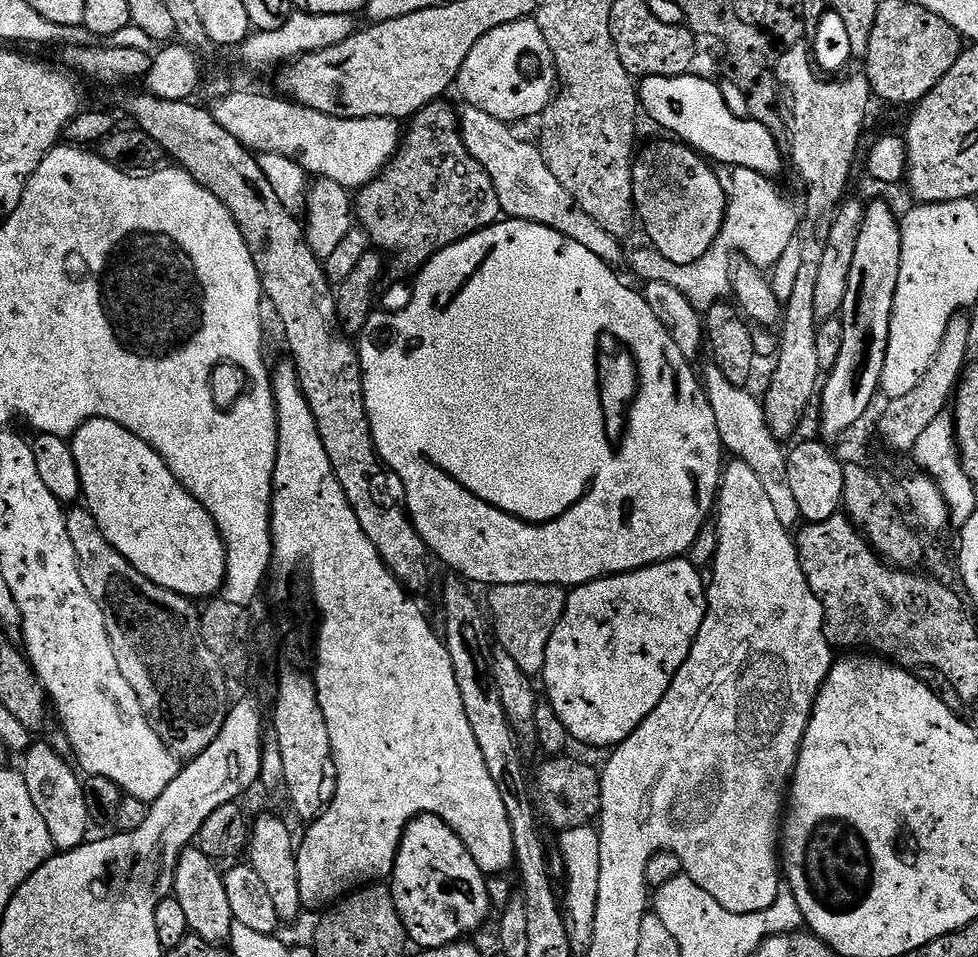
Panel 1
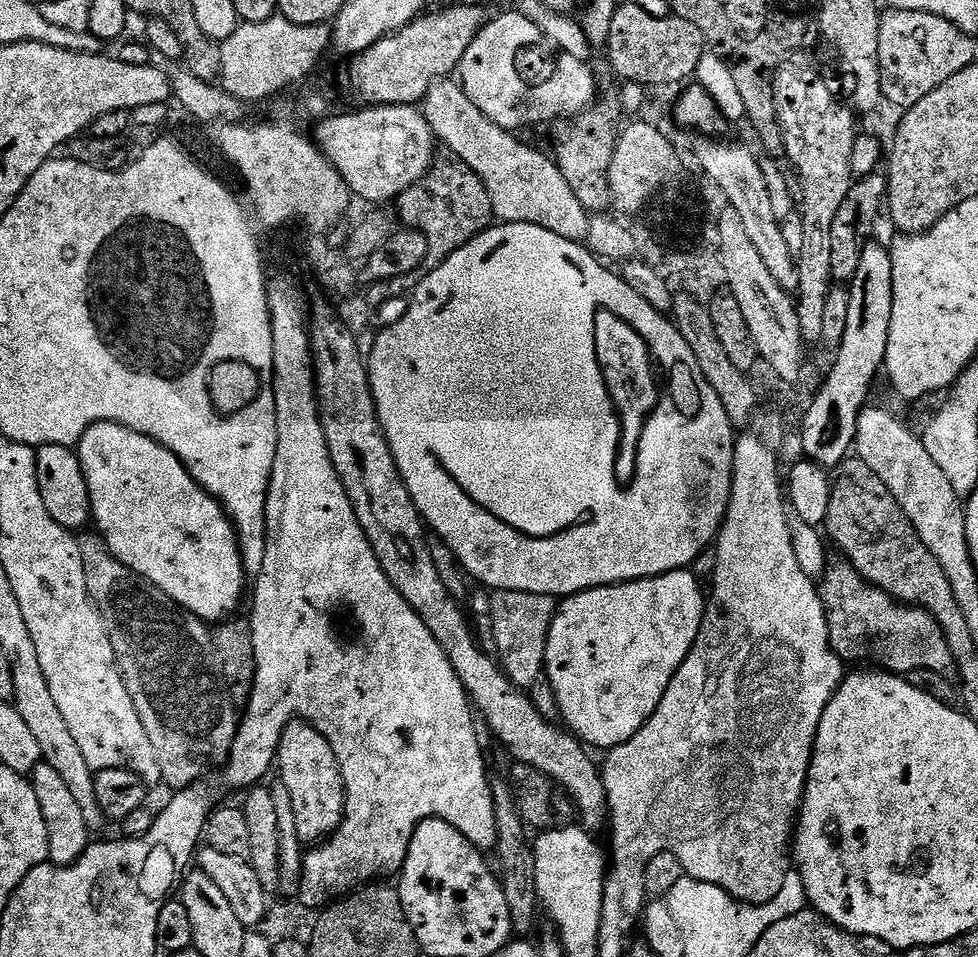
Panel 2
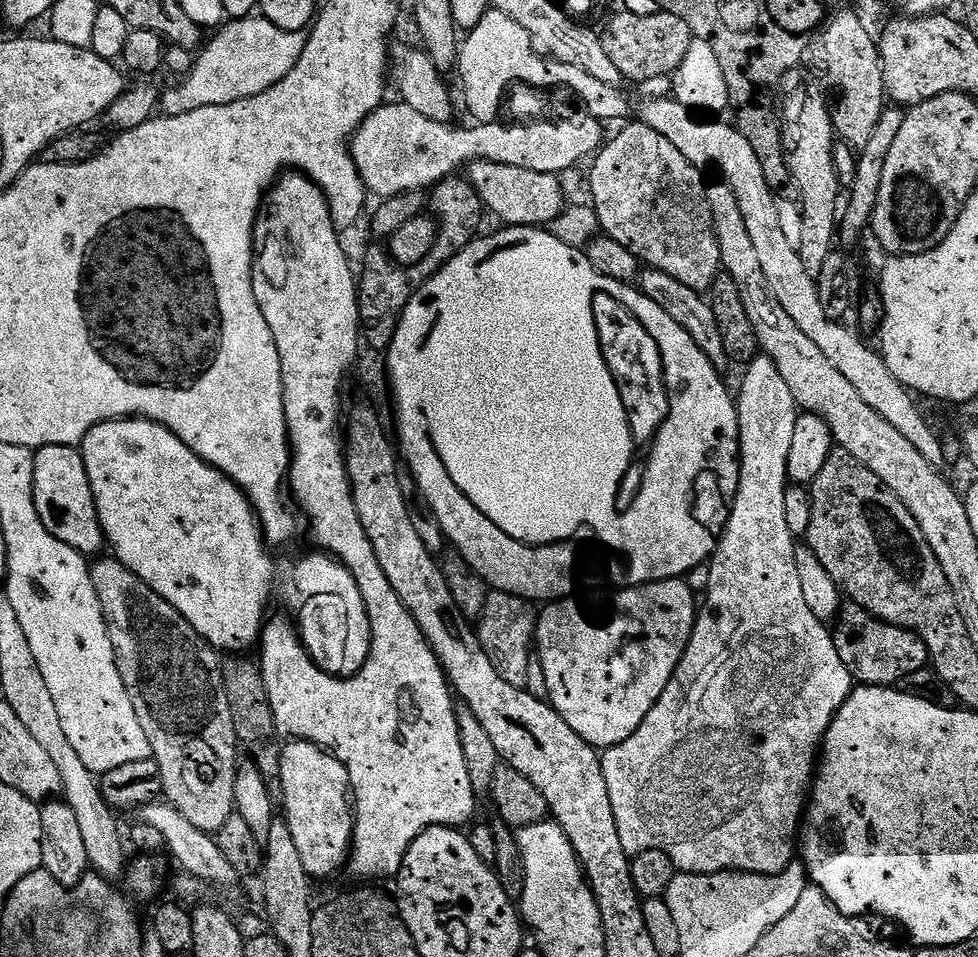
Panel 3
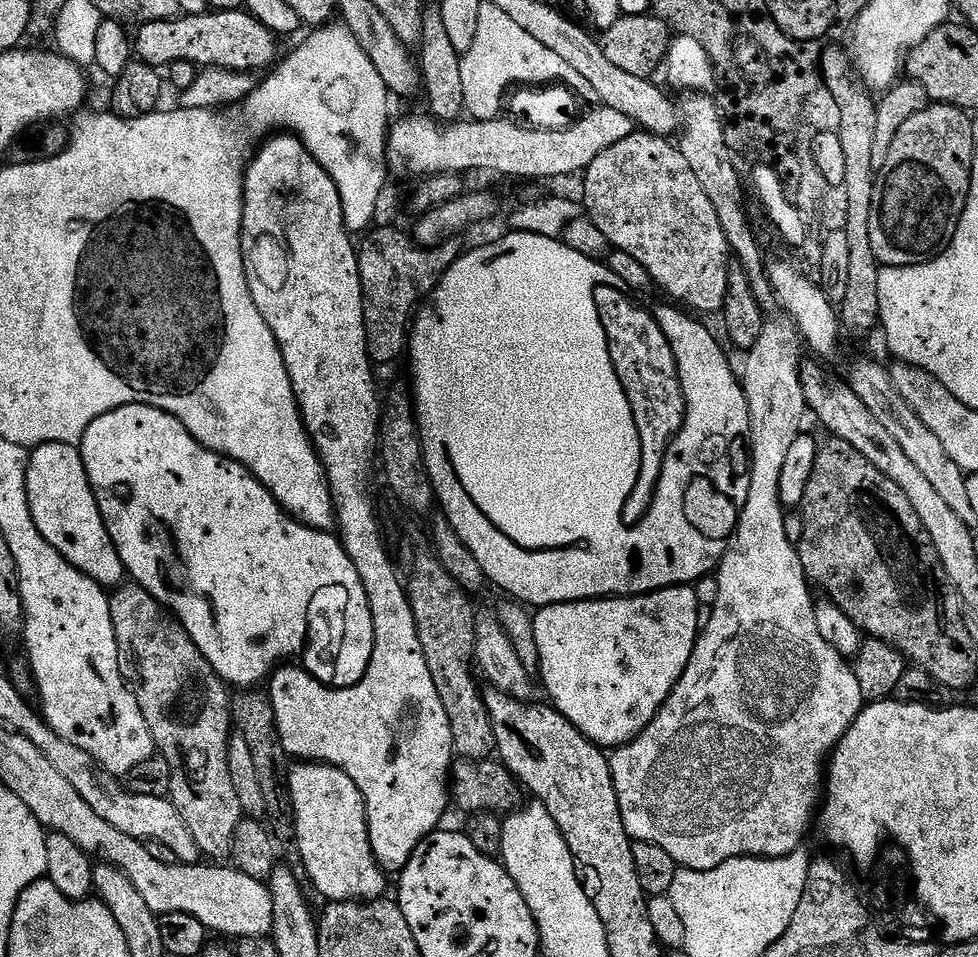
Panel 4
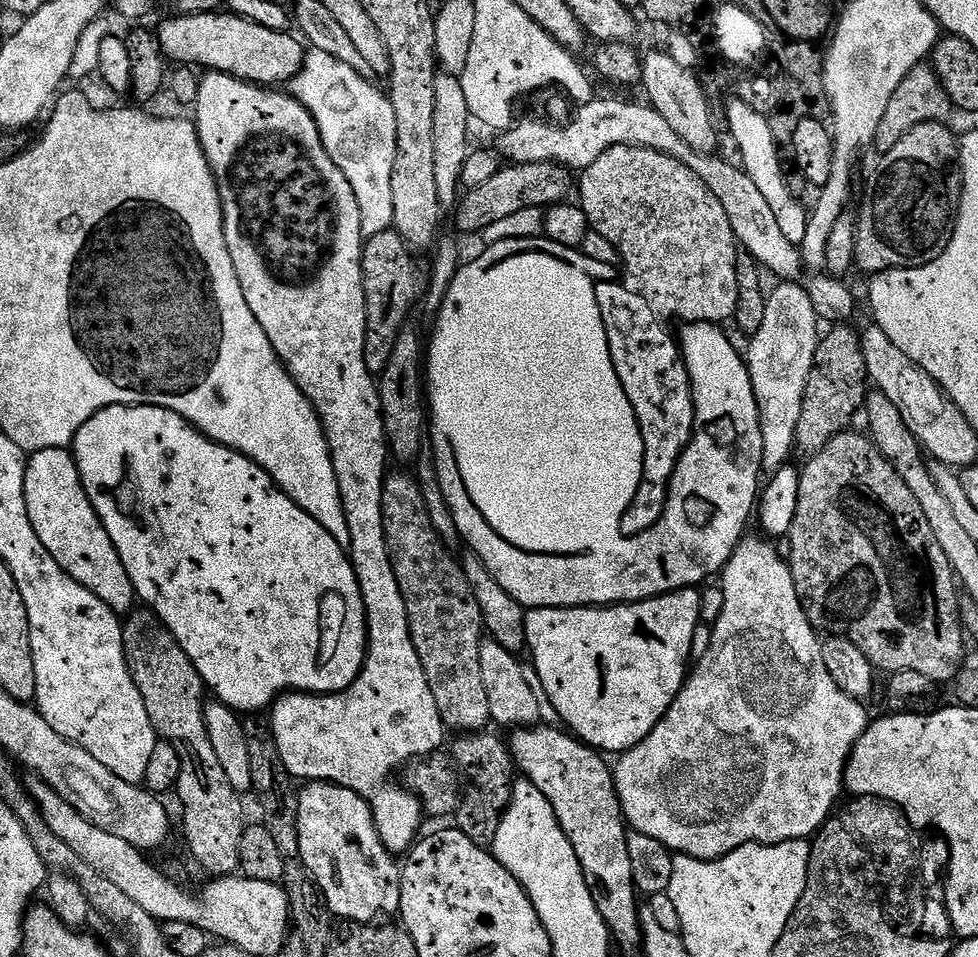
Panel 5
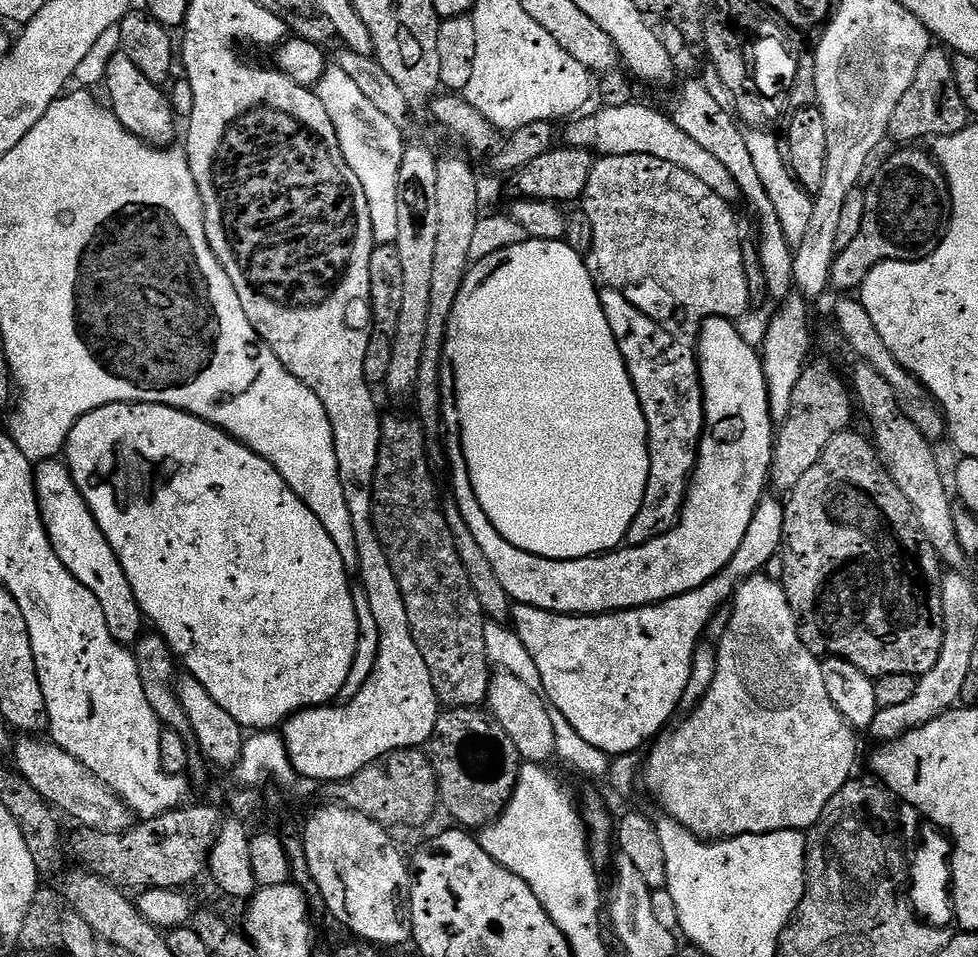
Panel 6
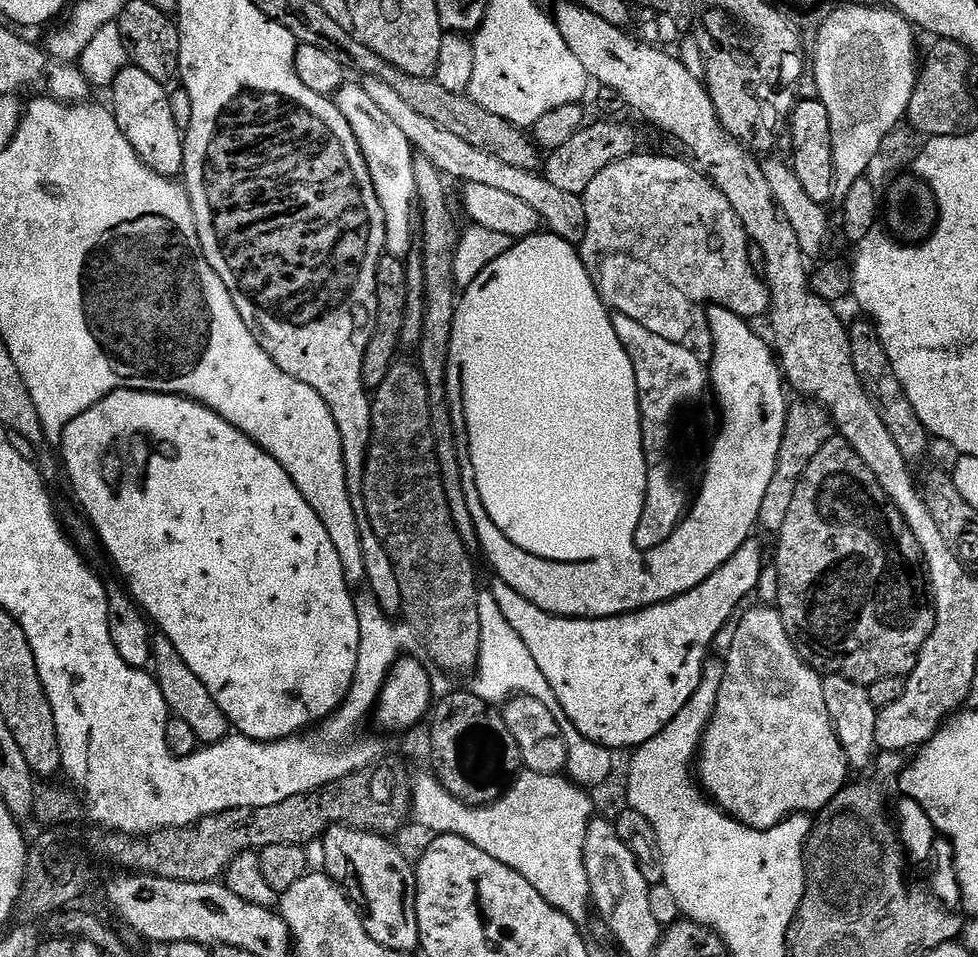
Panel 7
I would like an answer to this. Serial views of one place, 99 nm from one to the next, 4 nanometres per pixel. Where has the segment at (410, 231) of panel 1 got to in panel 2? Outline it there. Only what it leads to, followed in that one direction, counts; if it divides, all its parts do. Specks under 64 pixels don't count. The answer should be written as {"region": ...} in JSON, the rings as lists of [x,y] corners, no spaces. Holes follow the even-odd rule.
{"region":[[[437,159],[417,184],[407,188],[394,201],[399,223],[426,234],[428,253],[424,262],[429,269],[446,262],[446,258],[450,258],[454,250],[482,234],[494,220],[490,194],[486,194],[486,186],[480,181],[478,174],[474,174],[474,170],[470,170],[470,166],[460,160],[447,159]]]}

